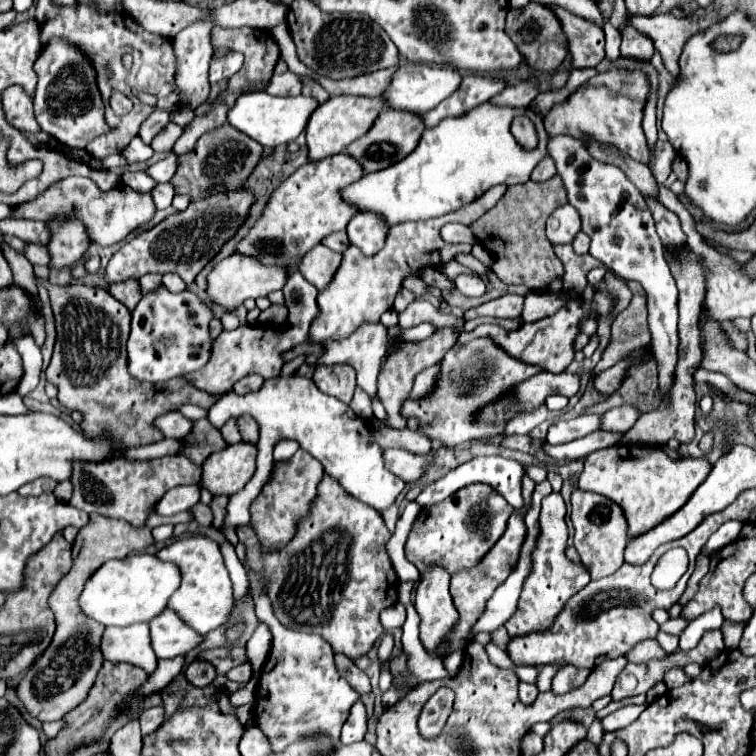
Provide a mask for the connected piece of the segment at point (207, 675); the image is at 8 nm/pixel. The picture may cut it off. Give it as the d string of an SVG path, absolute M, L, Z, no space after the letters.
M194 659L188 667L186 667L186 679L196 685L196 687L206 687L216 679L216 671L210 663L206 661L198 661Z

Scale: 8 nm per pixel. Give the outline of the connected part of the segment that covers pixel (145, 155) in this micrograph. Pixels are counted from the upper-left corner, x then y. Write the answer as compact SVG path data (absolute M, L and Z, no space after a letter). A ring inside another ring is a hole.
M137 135L135 136L126 149L122 152L129 164L146 161L150 159L154 151L151 146L147 146L143 143L141 138Z

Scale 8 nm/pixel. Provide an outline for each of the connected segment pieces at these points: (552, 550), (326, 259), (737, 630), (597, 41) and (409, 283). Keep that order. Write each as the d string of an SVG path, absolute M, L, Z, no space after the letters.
M550 493L546 499L542 499L542 537L538 539L538 545L532 553L532 573L528 575L520 601L518 601L518 609L516 613L506 621L506 629L510 633L510 637L516 635L526 635L530 631L538 631L538 629L548 629L554 615L558 611L562 611L566 599L570 599L570 595L578 593L586 583L590 583L590 573L586 571L586 567L582 563L570 561L566 557L566 539L568 539L568 527L566 527L566 505L560 493Z
M316 245L312 251L308 251L300 265L298 265L298 271L316 287L316 289L322 289L330 283L330 279L334 277L334 271L338 269L338 263L340 263L342 255L340 253L334 253L332 249L328 249L326 245Z
M724 621L722 633L724 633L726 649L736 649L738 647L738 639L742 635L742 629L744 629L744 623L726 623Z
M552 7L558 15L562 29L570 41L572 65L574 67L590 67L598 65L604 59L604 31L594 27L594 23L586 23L586 19L578 15L570 15L570 11L562 11L562 7Z
M410 275L410 277L406 277L406 279L404 279L404 283L402 283L402 285L404 285L404 287L408 287L412 293L416 293L416 297L422 297L422 295L426 293L426 285L424 285L418 277L412 277L412 275Z

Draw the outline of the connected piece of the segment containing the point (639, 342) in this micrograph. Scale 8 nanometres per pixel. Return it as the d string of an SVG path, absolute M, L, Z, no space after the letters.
M634 289L634 301L630 303L628 309L624 309L612 323L612 343L606 349L604 357L600 359L600 363L592 370L592 376L604 371L606 367L616 365L618 361L624 359L624 355L628 355L628 351L646 347L650 341L650 331L648 331L648 323L646 323L646 297L640 297L640 293L636 293Z

